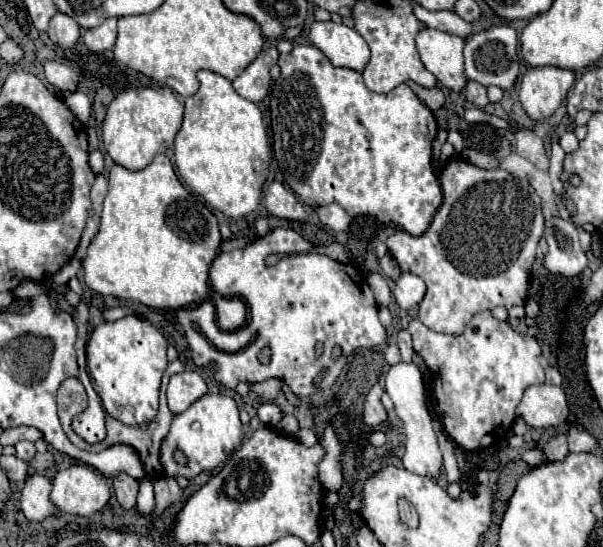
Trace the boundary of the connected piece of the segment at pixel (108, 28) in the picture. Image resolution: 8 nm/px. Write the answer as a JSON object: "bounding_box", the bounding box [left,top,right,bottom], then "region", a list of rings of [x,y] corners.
{"bounding_box":[83,18,117,52],"region":[[[107,18],[101,26],[91,28],[83,34],[83,42],[91,52],[111,50],[117,40],[117,18]]]}

